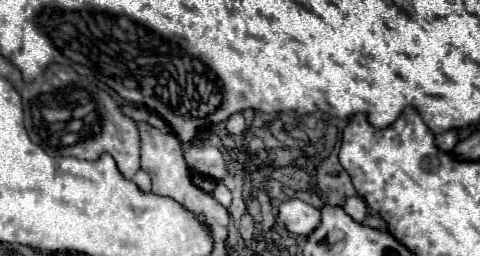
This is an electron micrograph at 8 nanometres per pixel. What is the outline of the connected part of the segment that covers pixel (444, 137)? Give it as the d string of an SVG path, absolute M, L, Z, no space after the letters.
M446 131L446 133L440 133L438 135L438 141L436 141L436 147L442 151L442 153L450 153L454 149L458 141L458 131Z

